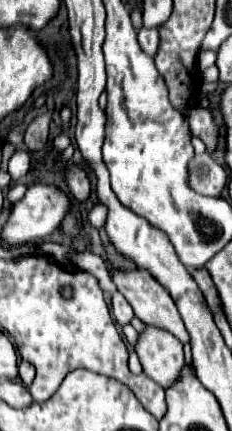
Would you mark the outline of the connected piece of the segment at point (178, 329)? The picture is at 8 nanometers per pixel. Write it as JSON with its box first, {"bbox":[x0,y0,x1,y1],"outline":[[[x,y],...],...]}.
{"bbox":[111,266,189,342],"outline":[[[137,266],[131,270],[119,270],[119,268],[111,268],[111,280],[117,286],[117,290],[127,298],[127,302],[131,304],[135,316],[149,324],[149,326],[157,326],[157,328],[167,328],[171,334],[175,334],[181,342],[189,340],[189,334],[181,322],[181,316],[169,296],[169,292],[165,292],[165,288],[161,288],[161,284],[157,284],[157,280],[153,280],[153,276],[149,276],[149,272],[141,272]]]}

